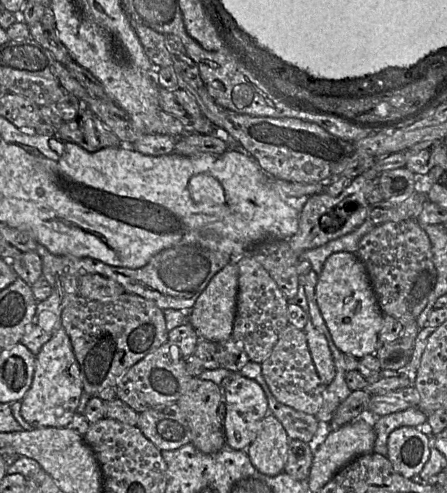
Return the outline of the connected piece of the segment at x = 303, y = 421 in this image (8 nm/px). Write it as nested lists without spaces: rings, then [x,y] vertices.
[[[268,386],[261,387],[268,400],[268,414],[272,414],[281,422],[290,440],[301,440],[308,443],[314,454],[320,447],[315,435],[319,427],[316,417],[278,402]]]

